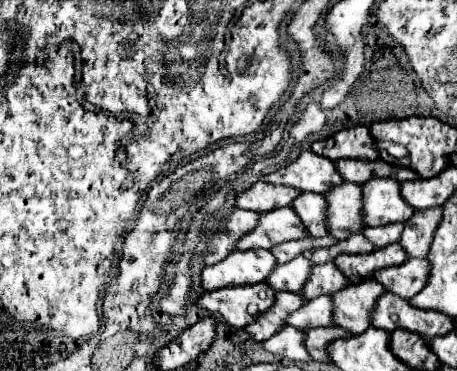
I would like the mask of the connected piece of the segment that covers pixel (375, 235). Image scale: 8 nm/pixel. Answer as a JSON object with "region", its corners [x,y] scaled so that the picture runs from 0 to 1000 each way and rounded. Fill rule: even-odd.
{"region":[[[849,604],[849,609],[823,609],[823,615],[805,615],[796,620],[792,631],[823,658],[823,668],[840,668],[840,663],[853,663],[862,652],[875,647],[880,636],[880,620],[884,620],[884,604]]]}

